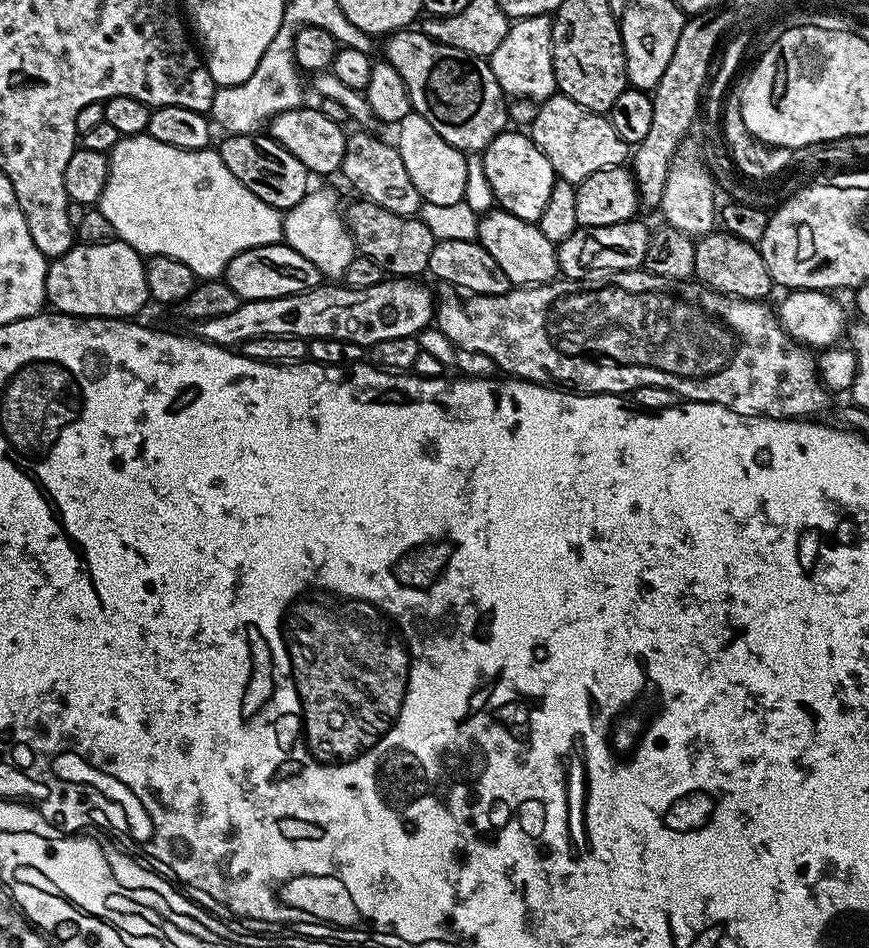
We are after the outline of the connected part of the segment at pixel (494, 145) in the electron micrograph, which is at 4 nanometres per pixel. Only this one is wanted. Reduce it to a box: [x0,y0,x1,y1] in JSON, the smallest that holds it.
[482,130,558,222]

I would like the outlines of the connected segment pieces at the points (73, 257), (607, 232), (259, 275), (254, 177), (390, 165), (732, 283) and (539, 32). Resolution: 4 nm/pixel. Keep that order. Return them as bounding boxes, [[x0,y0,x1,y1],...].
[[44,238,150,318],[556,218,650,280],[222,242,322,301],[218,132,310,210],[339,130,422,216],[694,230,774,300],[490,16,558,102]]

